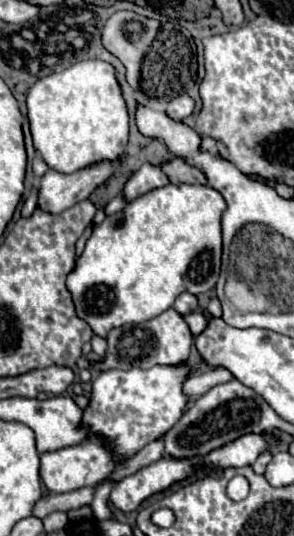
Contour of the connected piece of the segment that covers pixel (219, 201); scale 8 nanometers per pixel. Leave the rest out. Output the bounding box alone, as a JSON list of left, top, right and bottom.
[68,183,226,337]

